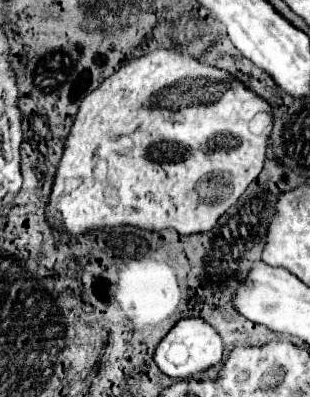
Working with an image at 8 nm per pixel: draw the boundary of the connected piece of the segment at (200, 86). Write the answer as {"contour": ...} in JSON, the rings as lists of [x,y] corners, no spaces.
{"contour":[[[173,49],[151,51],[149,55],[143,55],[123,65],[117,73],[107,77],[95,91],[91,91],[91,95],[87,95],[81,101],[77,117],[69,129],[69,135],[65,137],[63,157],[53,175],[53,185],[51,185],[49,201],[45,207],[45,215],[49,221],[63,223],[65,231],[75,231],[75,235],[91,233],[93,229],[111,229],[117,225],[135,225],[139,229],[149,229],[149,231],[175,229],[179,235],[211,231],[217,219],[237,201],[237,197],[241,197],[247,185],[263,169],[263,159],[265,159],[265,149],[267,149],[267,139],[269,139],[271,129],[273,129],[271,107],[261,97],[245,89],[243,83],[237,81],[227,71],[203,65],[195,61],[191,55],[183,55]]]}

